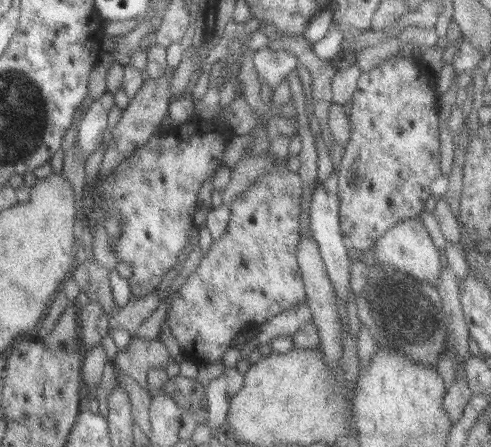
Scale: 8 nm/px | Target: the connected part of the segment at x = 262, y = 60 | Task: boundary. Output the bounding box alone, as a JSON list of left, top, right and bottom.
[252,48,297,92]

